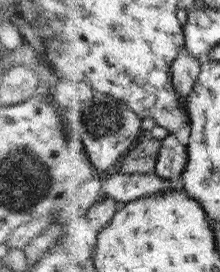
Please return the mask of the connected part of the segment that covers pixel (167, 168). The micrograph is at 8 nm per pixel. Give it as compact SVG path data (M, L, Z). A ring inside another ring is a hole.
M170 133L164 140L156 173L166 179L178 180L190 159L188 146Z

